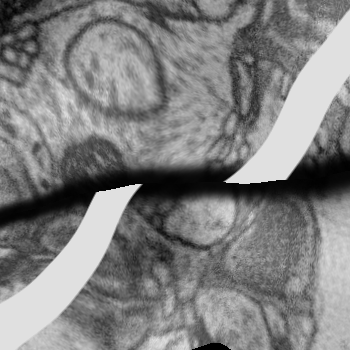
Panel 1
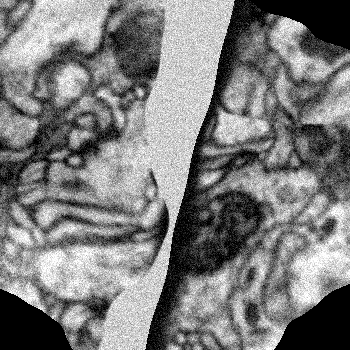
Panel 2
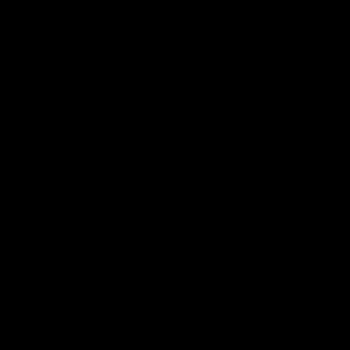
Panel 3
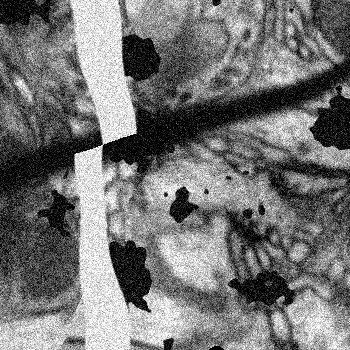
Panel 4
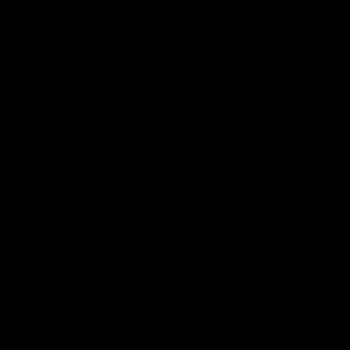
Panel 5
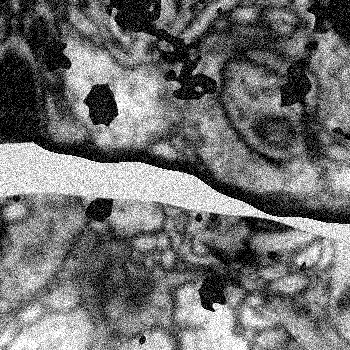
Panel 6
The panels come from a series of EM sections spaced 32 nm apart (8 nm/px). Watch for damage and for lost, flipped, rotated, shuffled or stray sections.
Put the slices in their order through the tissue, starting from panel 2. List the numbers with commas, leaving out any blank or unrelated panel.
2, 1, 4, 6

